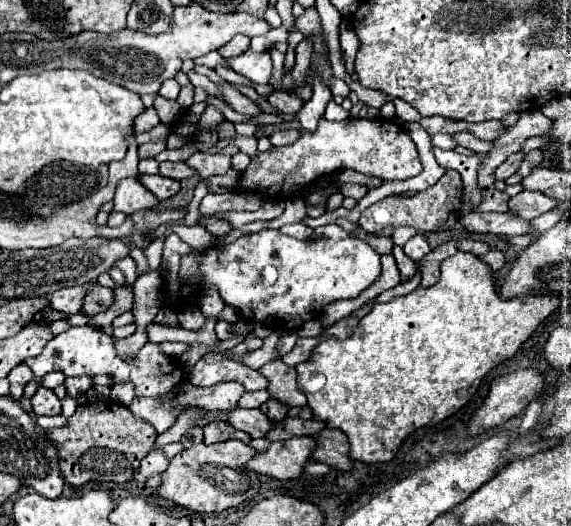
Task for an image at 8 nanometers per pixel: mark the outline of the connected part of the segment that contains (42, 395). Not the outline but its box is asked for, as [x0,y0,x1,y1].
[33,387,61,415]

